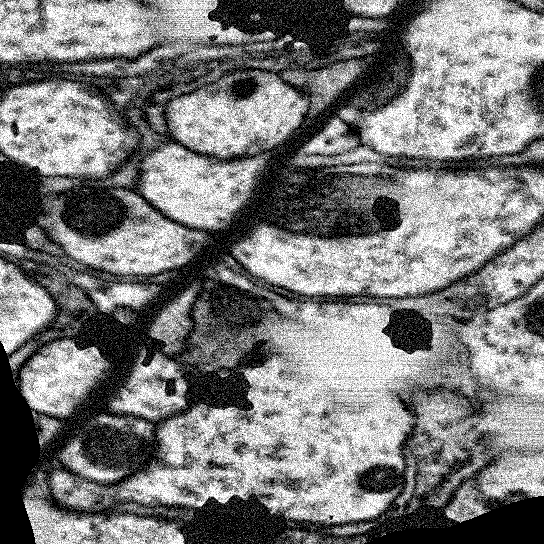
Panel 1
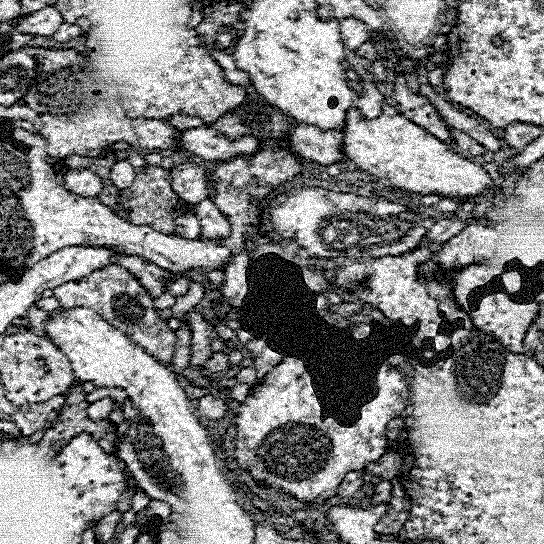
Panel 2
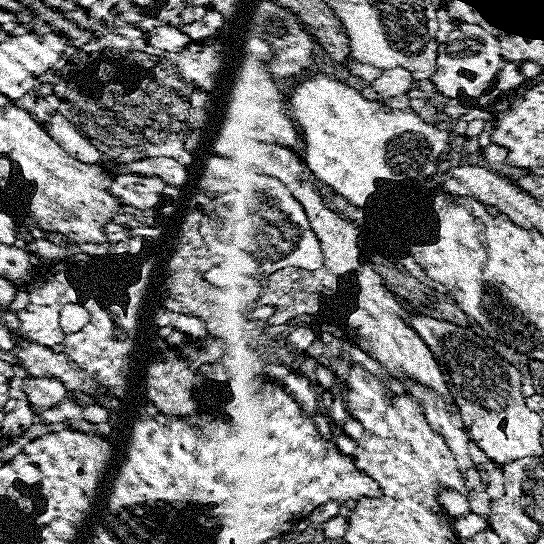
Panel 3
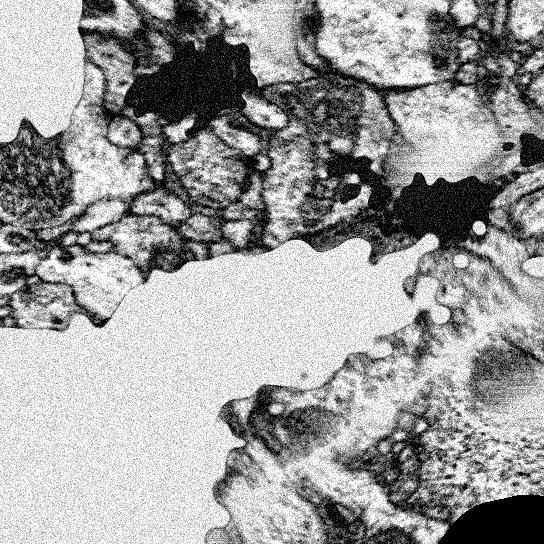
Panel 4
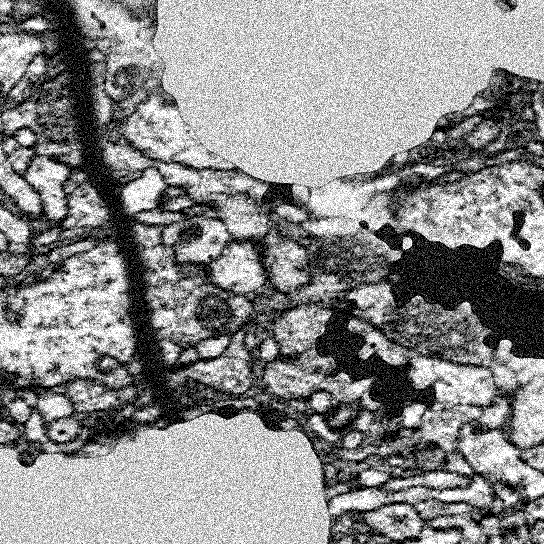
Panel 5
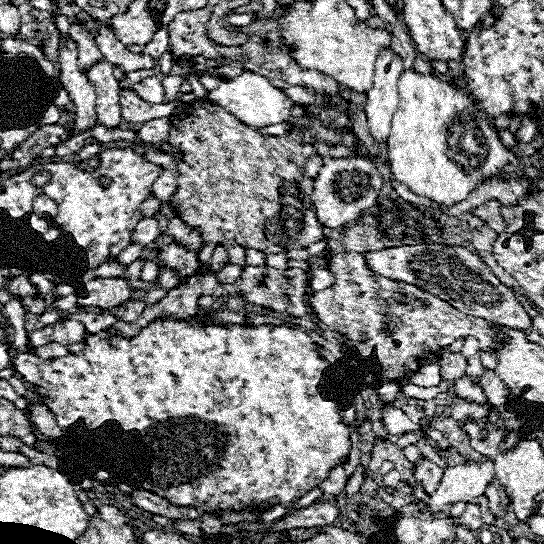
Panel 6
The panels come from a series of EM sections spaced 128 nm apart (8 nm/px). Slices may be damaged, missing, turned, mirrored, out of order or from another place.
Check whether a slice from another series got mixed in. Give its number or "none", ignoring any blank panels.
1

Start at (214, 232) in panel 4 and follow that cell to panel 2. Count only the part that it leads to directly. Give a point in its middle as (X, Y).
(180, 288)

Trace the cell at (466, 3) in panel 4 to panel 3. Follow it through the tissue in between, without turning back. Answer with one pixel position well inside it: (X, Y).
(394, 83)

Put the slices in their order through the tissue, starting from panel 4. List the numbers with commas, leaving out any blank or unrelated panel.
4, 2, 3, 5, 6

